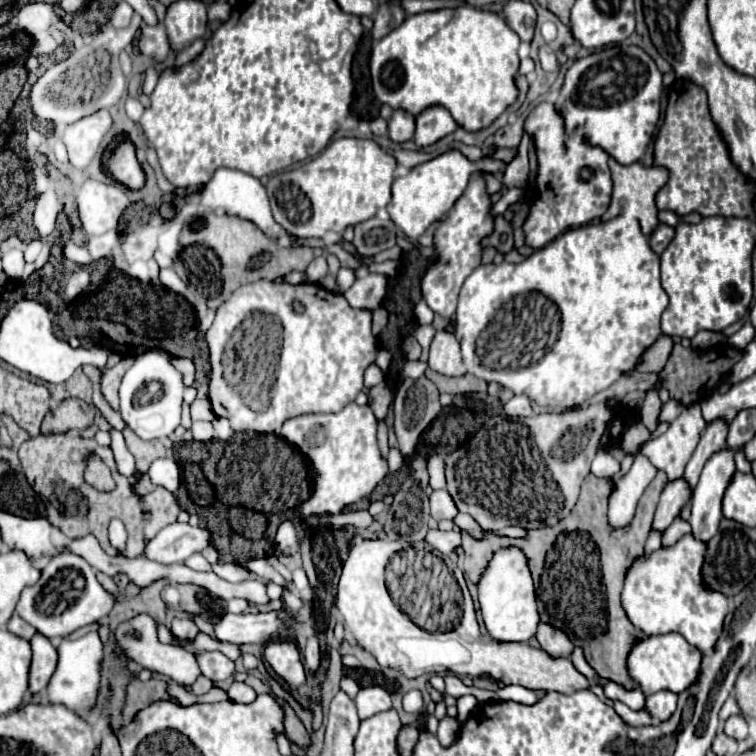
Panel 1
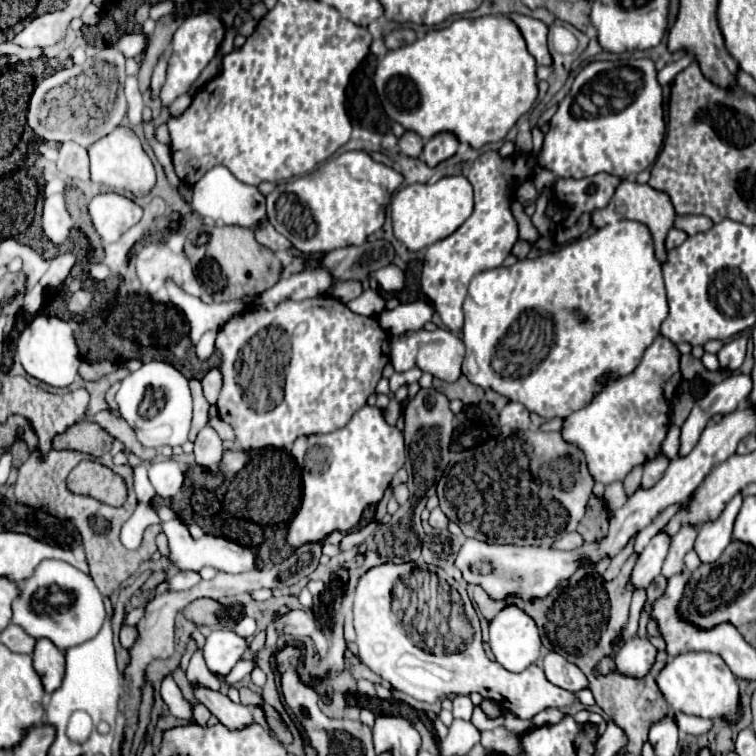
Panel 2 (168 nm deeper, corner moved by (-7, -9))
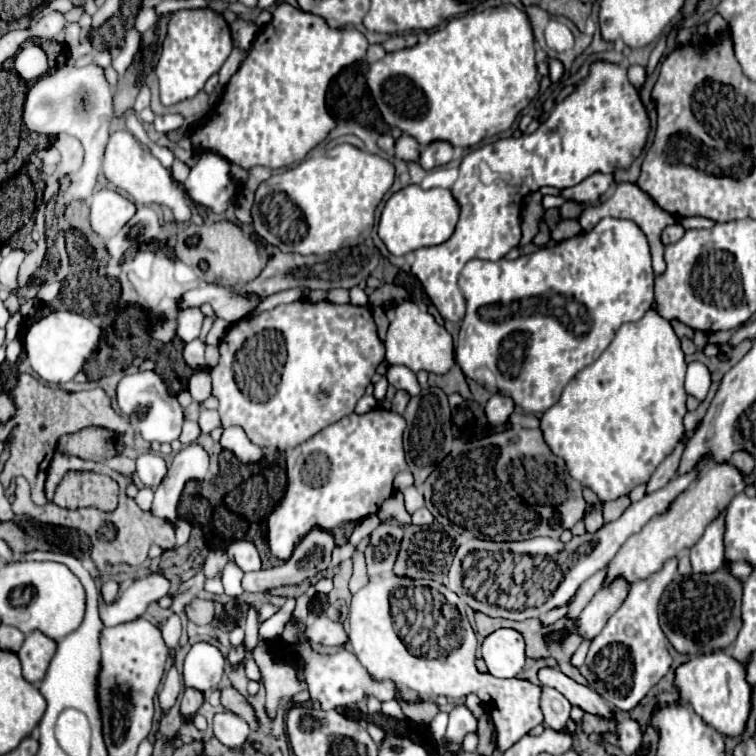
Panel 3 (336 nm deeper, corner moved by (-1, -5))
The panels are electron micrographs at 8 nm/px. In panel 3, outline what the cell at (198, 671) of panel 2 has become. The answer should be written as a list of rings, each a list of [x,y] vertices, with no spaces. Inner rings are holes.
[[[185,689],[181,699],[181,717],[193,717],[203,703],[203,693],[199,689]]]

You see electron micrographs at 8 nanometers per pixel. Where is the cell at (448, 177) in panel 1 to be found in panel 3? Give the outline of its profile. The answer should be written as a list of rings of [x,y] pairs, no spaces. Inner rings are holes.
[[[407,185],[393,193],[383,207],[379,221],[379,237],[393,255],[405,255],[419,247],[439,245],[451,237],[459,219],[459,201],[455,201],[449,189],[421,189],[419,185]]]

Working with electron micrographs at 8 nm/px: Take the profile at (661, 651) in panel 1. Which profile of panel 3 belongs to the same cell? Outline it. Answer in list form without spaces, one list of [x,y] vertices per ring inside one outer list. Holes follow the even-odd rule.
[[[725,651],[695,655],[681,663],[675,669],[675,689],[679,691],[679,699],[691,705],[721,735],[739,737],[743,733],[751,709],[751,685],[745,679],[745,667]]]

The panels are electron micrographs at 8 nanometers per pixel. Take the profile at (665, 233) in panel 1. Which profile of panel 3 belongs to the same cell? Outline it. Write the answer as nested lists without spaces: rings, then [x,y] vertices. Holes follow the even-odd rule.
[[[681,223],[669,225],[669,227],[663,229],[663,243],[665,243],[665,245],[667,245],[667,243],[675,243],[675,241],[679,241],[679,239],[683,237],[683,233],[685,233],[685,229],[683,229]]]

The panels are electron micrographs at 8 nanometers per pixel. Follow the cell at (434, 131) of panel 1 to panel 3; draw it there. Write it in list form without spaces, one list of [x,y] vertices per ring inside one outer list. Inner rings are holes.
[[[433,141],[421,149],[419,165],[429,171],[433,167],[449,163],[451,157],[453,157],[453,147],[447,141]]]

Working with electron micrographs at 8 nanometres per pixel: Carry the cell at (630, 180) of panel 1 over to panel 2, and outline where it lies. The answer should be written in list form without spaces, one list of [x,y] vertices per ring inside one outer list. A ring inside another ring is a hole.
[[[625,179],[625,181],[617,187],[617,195],[613,195],[613,199],[609,201],[609,205],[603,207],[603,209],[597,209],[597,211],[593,213],[591,223],[593,223],[593,227],[599,229],[599,227],[607,225],[607,223],[613,221],[613,219],[615,219],[615,221],[617,221],[617,219],[633,219],[633,221],[639,221],[639,223],[647,225],[649,231],[651,231],[651,235],[653,235],[653,241],[655,241],[655,255],[657,255],[657,259],[659,259],[661,263],[667,261],[667,253],[665,253],[663,243],[665,243],[667,231],[673,227],[675,209],[673,209],[673,205],[671,205],[669,197],[665,197],[665,193],[655,191],[655,189],[649,187],[649,185],[641,185],[641,183],[637,183],[637,181],[627,181],[627,179]]]

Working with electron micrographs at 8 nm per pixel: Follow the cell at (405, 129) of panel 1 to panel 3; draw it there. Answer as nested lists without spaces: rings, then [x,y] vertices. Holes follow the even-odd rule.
[[[401,135],[395,141],[395,155],[403,161],[417,161],[421,153],[421,145],[411,135]]]

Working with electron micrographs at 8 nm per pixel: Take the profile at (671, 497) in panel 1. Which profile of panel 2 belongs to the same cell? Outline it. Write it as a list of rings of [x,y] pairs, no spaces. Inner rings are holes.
[[[657,533],[651,543],[645,547],[645,551],[639,555],[633,571],[631,571],[631,577],[629,577],[629,583],[633,587],[633,591],[639,591],[639,589],[647,589],[649,583],[661,573],[661,565],[665,561],[665,553],[669,551],[669,541],[665,541],[665,537],[661,537],[661,533]]]

